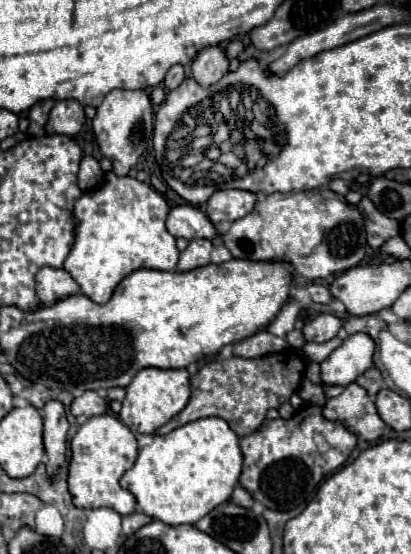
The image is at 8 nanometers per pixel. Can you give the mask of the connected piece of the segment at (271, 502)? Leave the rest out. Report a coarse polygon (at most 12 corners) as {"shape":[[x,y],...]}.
{"shape":[[321,406],[241,438],[239,484],[271,510],[313,500],[315,434],[345,462],[357,436]]}

